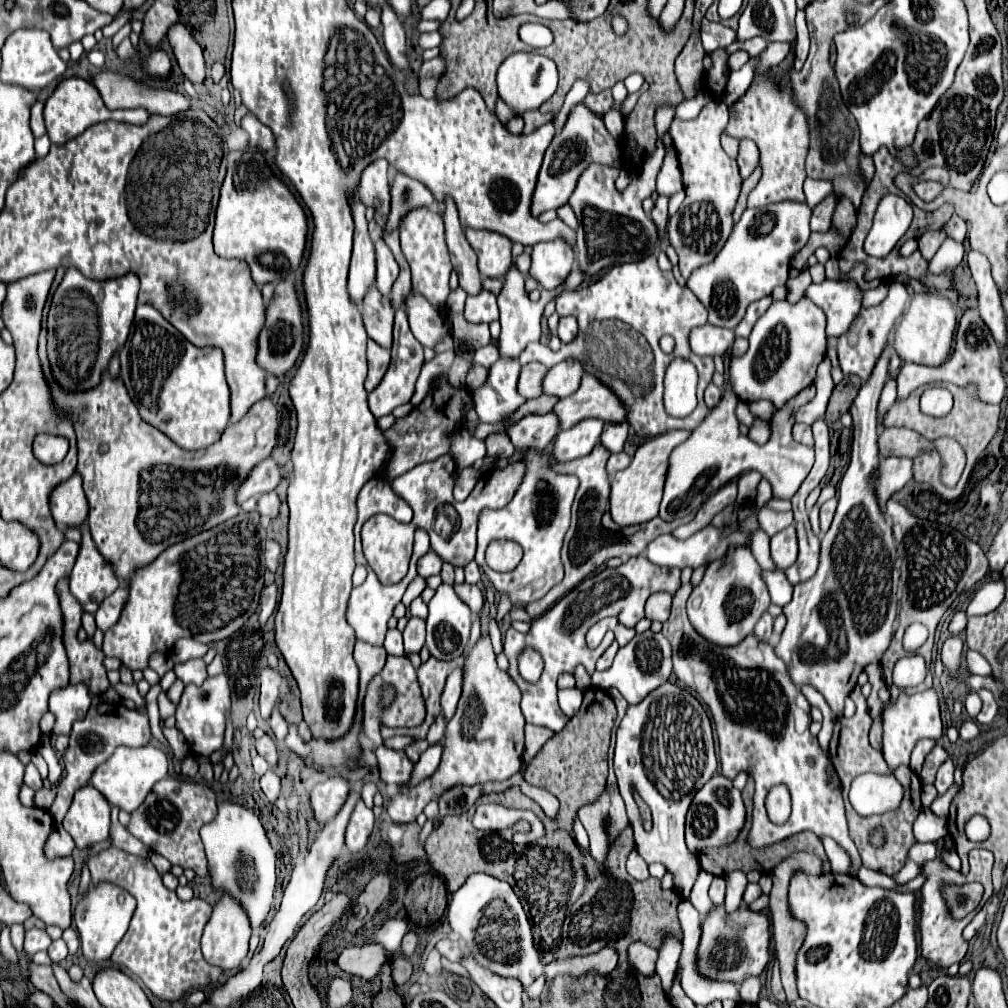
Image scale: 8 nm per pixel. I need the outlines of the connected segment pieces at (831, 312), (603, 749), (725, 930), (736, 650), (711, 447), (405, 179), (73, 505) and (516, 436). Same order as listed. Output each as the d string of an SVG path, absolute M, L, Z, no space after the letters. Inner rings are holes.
M823 280L821 284L811 284L805 292L827 316L827 338L841 336L847 332L849 324L861 310L863 292L851 280Z
M589 688L583 696L581 710L567 722L567 726L561 732L553 734L553 738L541 748L541 752L525 770L525 780L529 784L541 786L561 800L559 816L551 822L553 830L557 832L557 846L561 846L561 850L569 850L573 858L581 858L581 864L585 864L587 870L591 868L591 864L597 866L597 862L591 858L589 852L581 850L575 844L571 816L577 816L577 810L581 806L595 802L607 785L607 754L615 718L617 710L611 696L599 688Z
M715 908L703 922L703 934L699 944L699 966L701 972L715 980L729 980L729 982L743 982L751 974L761 974L771 960L771 920L765 912L749 912L749 910L737 910L735 914L725 914L723 908Z
M691 582L683 584L675 592L671 616L663 624L663 634L665 634L665 638L669 638L671 648L673 648L673 672L677 674L677 678L685 686L689 686L691 690L697 692L699 700L703 700L713 714L715 730L717 730L717 738L719 738L719 758L721 758L723 774L727 778L735 778L735 774L739 770L743 770L755 778L757 788L755 788L755 810L753 810L753 828L749 834L749 844L761 848L761 846L775 844L783 838L789 838L797 832L811 830L817 836L831 836L849 854L849 858L851 858L851 870L849 872L853 876L857 876L857 872L861 868L861 858L859 858L859 852L857 852L853 840L849 838L841 790L837 790L837 786L829 782L829 776L825 772L829 762L831 762L829 754L819 748L817 738L811 736L811 732L809 732L809 724L811 724L809 702L805 700L801 690L793 684L793 680L789 678L785 662L781 662L781 658L775 654L775 650L769 642L757 642L757 636L749 634L737 646L725 648L725 646L713 646L711 642L705 642L705 638L699 638L699 634L695 634L695 630L693 630L693 626L685 614L685 598L689 598L691 592L693 592ZM799 710L803 710L803 732L795 730L795 714ZM781 782L789 786L791 800L793 800L793 812L791 812L791 818L783 826L775 826L767 818L765 796L767 796L771 786L781 784Z
M727 378L727 386L729 386L729 390L725 390L717 408L713 408L705 416L701 426L697 426L693 430L693 434L671 452L665 494L663 494L661 510L659 510L659 518L665 522L685 518L687 514L697 510L711 496L711 492L719 490L723 484L727 484L729 480L737 478L739 474L743 474L747 470L757 470L765 480L769 480L769 484L773 486L773 492L775 492L773 496L791 498L815 462L813 448L801 446L791 436L791 428L795 424L793 414L803 404L813 400L813 396L815 396L813 384L807 386L803 392L799 392L797 398L793 398L781 410L777 410L777 414L771 418L771 438L763 446L755 446L755 442L751 442L747 436L739 434L739 420L735 416L739 398L737 398L729 378Z
M397 174L391 186L391 214L387 222L387 230L395 230L403 214L419 206L433 206L435 198L427 190L427 186L407 174Z
M77 472L51 492L51 512L63 528L79 528L87 520L87 498Z
M553 412L541 416L525 416L513 424L493 424L493 432L509 434L517 450L521 448L547 448L547 444L557 436L559 422Z

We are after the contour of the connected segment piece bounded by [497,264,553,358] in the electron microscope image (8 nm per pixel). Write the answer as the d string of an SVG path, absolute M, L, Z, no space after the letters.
M513 264L505 278L503 278L503 290L497 296L499 300L499 310L501 310L501 336L499 336L499 352L501 356L513 356L517 358L521 354L521 350L529 344L529 342L539 341L541 338L541 314L543 308L553 300L553 298L541 298L537 302L533 302L525 290L525 278L523 274L517 270L517 266Z

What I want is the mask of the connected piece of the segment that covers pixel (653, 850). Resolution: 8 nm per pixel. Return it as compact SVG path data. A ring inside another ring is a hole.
M665 682L653 690L645 702L629 706L617 728L615 774L619 792L627 806L629 822L635 830L637 852L647 864L661 862L673 874L675 884L679 884L675 890L681 892L683 898L689 896L701 870L699 860L695 860L685 846L685 814L691 806L693 794L697 794L697 790L715 776L717 766L709 716L701 702L677 684ZM631 782L653 812L651 832L643 830L643 820L631 796Z

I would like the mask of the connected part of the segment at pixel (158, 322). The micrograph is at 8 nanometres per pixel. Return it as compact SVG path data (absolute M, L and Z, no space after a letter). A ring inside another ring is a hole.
M137 306L131 334L119 352L121 376L141 418L183 450L209 448L229 424L229 386L223 376L223 352L197 348L153 306Z

